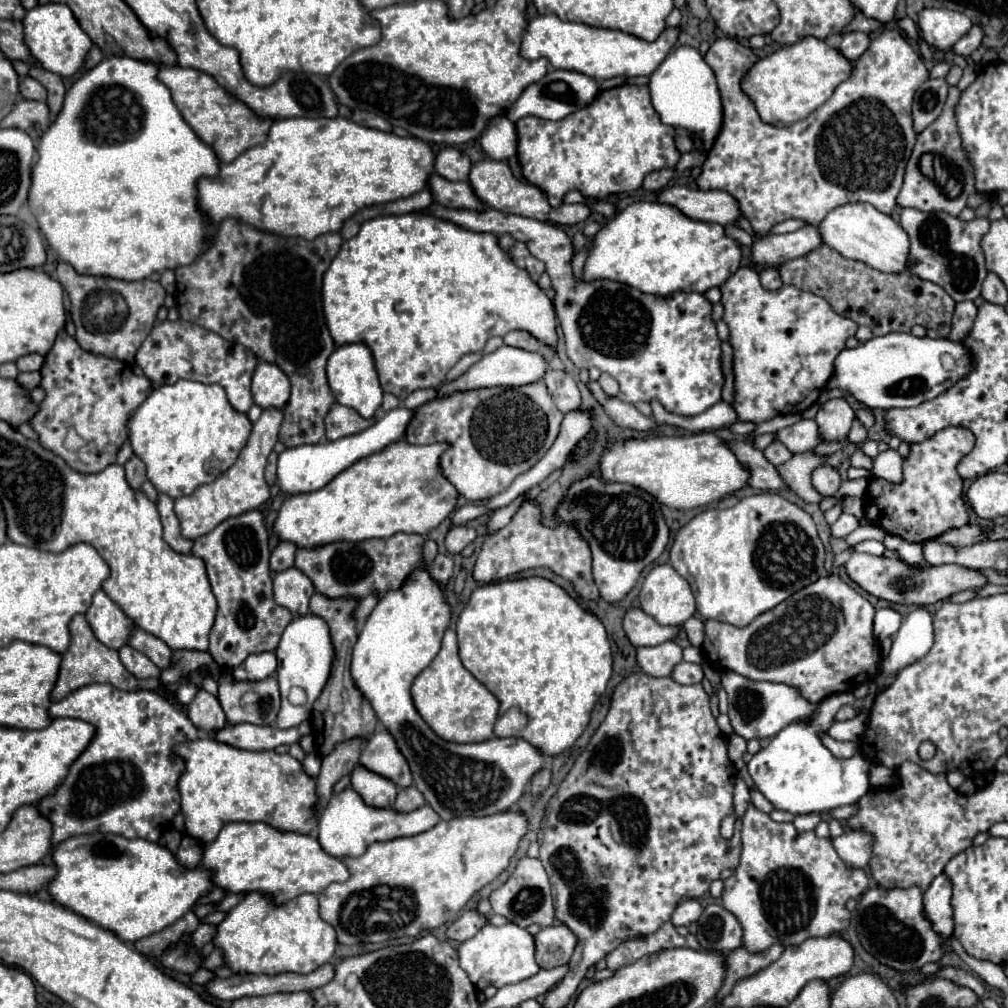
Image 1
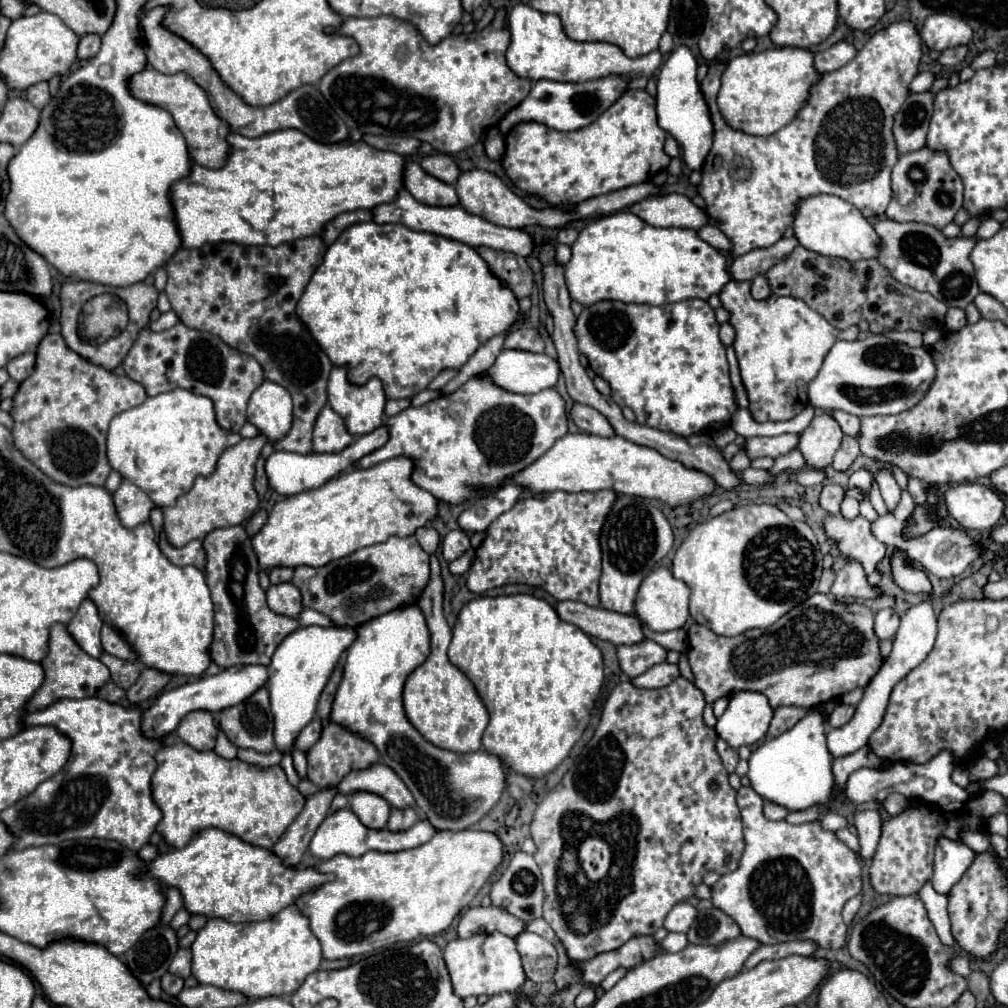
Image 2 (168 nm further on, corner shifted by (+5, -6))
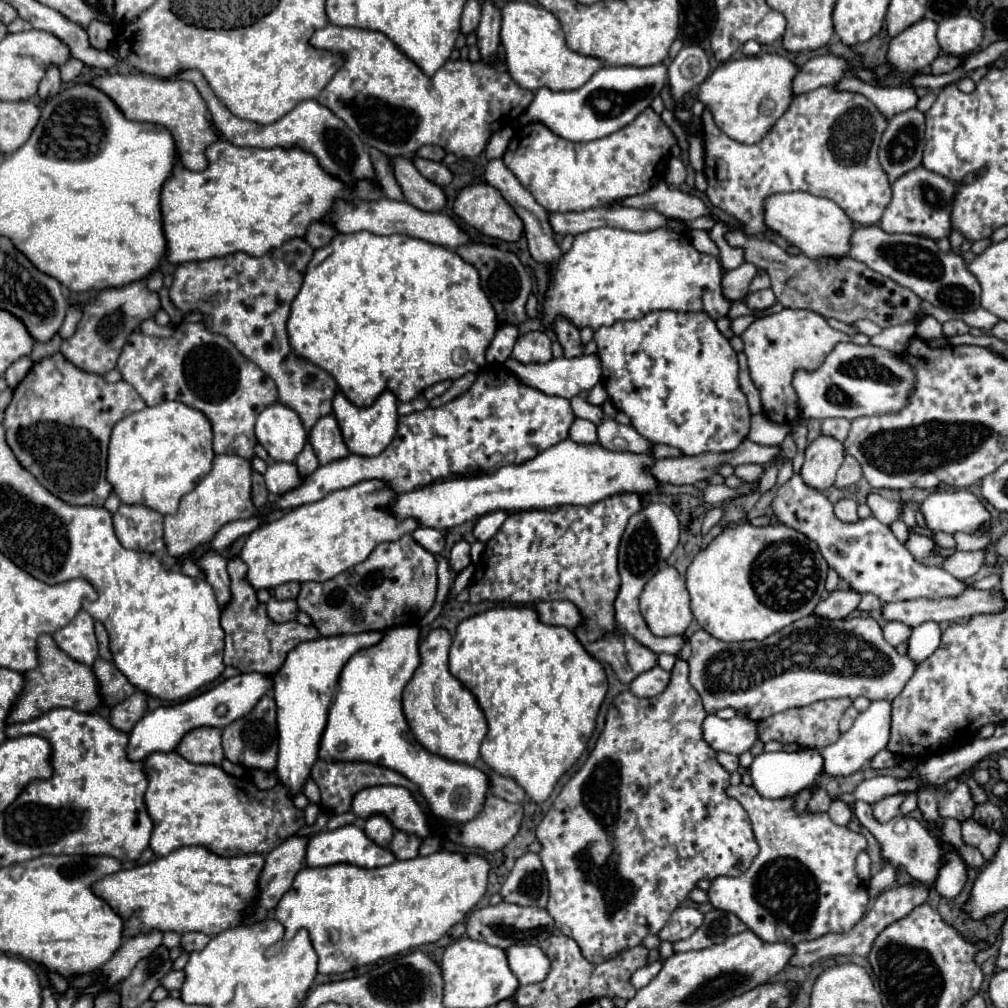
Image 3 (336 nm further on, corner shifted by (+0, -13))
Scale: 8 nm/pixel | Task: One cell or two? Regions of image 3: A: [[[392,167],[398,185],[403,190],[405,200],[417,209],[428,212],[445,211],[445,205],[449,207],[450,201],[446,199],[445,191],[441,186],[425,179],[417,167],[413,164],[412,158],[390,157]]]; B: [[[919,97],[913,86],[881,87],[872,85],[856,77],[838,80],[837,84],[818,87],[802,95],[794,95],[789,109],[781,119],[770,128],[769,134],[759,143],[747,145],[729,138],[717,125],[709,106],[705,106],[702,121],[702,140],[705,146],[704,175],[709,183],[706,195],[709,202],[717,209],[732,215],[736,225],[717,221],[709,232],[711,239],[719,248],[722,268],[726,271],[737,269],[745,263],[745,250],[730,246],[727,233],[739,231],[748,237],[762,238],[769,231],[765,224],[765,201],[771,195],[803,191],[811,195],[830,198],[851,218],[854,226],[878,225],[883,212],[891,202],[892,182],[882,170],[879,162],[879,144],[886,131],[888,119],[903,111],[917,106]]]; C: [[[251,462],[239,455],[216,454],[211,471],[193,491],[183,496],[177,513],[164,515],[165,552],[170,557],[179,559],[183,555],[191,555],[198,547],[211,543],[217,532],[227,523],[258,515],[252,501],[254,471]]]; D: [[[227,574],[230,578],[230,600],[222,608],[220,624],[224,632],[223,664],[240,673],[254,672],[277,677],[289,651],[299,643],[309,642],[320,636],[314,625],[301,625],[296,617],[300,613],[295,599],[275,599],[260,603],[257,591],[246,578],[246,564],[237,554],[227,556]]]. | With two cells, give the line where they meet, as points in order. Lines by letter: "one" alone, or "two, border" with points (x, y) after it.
A: one
B: two, border (837, 84), (836, 86), (839, 89), (862, 93), (887, 119)
C: one
D: two, border (266, 604), (266, 613), (274, 621), (295, 620)

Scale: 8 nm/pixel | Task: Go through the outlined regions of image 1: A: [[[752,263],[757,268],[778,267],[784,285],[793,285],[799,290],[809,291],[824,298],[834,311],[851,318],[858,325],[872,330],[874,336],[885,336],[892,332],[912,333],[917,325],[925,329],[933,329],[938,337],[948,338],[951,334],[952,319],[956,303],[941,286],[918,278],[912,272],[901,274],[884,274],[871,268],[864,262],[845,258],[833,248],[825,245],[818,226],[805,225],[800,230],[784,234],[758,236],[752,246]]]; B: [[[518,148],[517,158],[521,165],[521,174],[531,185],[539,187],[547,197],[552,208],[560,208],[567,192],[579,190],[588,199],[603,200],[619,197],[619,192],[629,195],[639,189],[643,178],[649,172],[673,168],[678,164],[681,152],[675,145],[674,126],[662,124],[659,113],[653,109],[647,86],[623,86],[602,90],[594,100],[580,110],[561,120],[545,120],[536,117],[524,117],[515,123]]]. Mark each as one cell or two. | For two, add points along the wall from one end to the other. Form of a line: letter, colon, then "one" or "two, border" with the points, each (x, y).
A: two, border (823, 242), (804, 255), (784, 261), (778, 267)
B: one

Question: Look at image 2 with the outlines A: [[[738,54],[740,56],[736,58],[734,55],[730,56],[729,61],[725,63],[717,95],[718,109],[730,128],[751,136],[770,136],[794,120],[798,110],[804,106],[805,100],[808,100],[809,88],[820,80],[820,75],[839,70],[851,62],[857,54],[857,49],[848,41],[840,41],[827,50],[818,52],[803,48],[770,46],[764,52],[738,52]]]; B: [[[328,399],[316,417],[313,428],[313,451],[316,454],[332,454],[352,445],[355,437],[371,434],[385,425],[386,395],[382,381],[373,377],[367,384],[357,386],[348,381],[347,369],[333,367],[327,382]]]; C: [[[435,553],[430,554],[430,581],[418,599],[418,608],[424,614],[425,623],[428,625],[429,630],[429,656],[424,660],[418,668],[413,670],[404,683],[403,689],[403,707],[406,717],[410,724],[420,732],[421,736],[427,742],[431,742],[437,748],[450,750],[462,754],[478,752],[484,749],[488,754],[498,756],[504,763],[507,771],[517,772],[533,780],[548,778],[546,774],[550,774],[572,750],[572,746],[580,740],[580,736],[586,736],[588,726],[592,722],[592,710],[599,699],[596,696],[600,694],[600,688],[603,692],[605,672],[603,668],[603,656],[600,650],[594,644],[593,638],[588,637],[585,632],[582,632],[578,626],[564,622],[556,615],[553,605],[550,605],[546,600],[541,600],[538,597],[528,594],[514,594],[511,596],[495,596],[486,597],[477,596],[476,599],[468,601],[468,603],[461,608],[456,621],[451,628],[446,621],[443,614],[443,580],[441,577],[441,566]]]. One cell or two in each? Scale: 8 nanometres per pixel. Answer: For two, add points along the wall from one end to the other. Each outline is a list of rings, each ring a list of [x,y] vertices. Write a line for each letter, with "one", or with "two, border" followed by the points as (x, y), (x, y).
A: two, border (813, 52), (812, 68), (819, 75)
B: two, border (327, 403), (343, 420), (345, 428), (354, 437)
C: two, border (452, 628), (447, 657), (469, 680), (487, 710), (488, 720), (481, 736), (483, 748)

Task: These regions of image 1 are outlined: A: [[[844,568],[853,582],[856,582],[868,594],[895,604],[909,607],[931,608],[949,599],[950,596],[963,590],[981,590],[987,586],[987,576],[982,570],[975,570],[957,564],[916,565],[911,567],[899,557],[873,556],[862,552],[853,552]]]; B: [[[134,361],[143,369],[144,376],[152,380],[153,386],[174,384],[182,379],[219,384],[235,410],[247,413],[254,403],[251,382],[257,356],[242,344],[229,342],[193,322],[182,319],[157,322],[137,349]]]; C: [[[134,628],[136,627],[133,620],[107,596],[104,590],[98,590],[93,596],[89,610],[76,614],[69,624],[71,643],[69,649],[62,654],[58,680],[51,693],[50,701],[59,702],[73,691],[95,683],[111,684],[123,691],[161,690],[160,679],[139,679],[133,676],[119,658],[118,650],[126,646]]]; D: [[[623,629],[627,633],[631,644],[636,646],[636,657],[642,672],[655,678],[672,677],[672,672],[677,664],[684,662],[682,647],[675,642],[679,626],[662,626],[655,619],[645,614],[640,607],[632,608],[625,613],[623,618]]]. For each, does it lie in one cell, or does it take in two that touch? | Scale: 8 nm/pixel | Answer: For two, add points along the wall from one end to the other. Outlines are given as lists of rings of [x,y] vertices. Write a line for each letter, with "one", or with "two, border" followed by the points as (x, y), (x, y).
A: one
B: one
C: two, border (84, 613), (94, 635), (101, 642), (113, 647), (117, 651)
D: two, border (674, 641), (668, 639), (657, 645), (636, 647)

